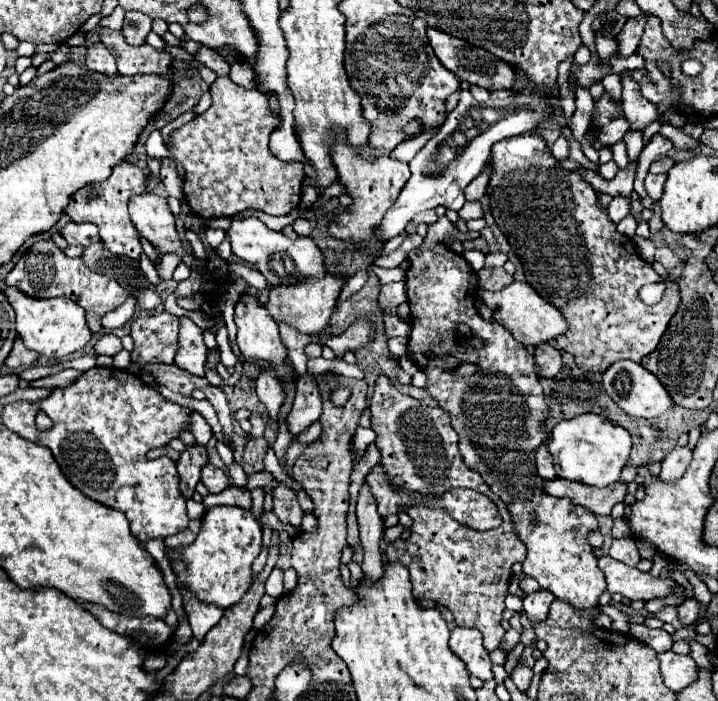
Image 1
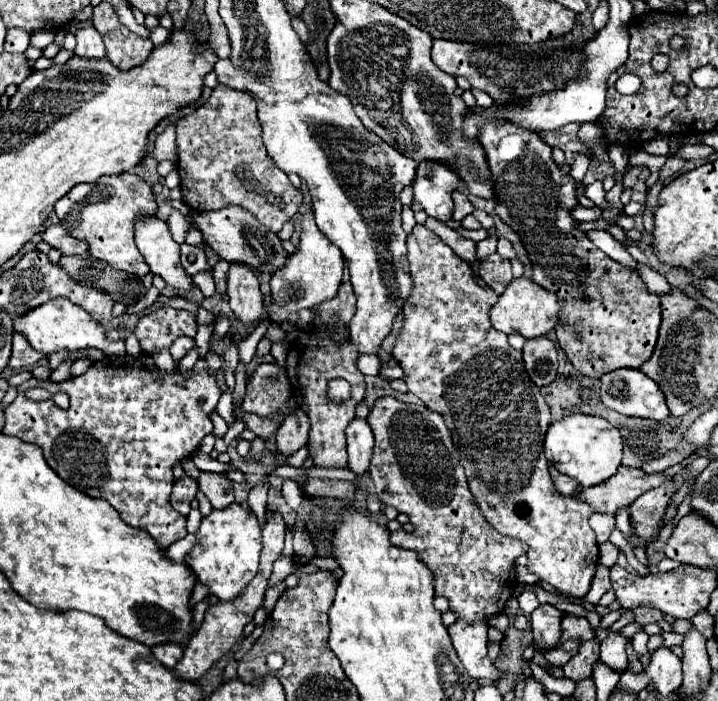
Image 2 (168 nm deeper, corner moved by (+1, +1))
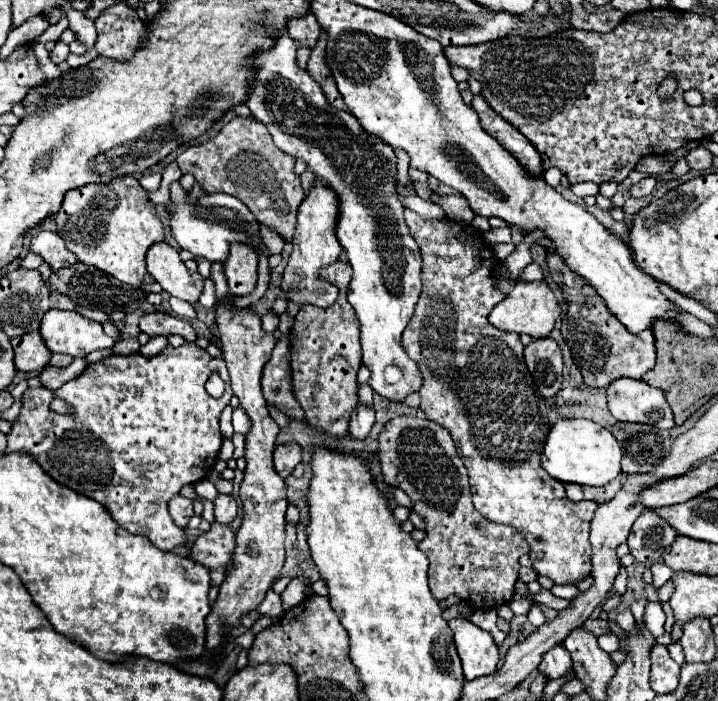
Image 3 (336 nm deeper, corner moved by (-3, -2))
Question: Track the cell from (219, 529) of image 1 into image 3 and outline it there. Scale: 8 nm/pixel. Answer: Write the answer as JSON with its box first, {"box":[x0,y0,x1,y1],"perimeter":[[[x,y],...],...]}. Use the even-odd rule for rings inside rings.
{"box":[189,522,237,572],"perimeter":[[[213,522],[207,532],[203,532],[191,546],[189,558],[207,570],[223,568],[229,572],[233,568],[233,550],[235,550],[237,530],[231,524]]]}

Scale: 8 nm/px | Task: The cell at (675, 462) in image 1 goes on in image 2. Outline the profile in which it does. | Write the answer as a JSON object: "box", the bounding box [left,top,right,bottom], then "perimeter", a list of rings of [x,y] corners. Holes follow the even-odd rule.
{"box":[631,481,675,545],"perimeter":[[[669,481],[657,489],[643,493],[631,507],[631,525],[635,527],[635,535],[645,543],[651,545],[657,541],[657,535],[663,527],[665,509],[669,505],[671,495],[675,493],[675,481]]]}

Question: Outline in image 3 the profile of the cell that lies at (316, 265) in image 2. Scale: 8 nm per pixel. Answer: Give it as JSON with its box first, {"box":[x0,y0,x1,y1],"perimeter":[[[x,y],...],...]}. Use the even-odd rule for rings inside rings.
{"box":[281,184,343,308],"perimeter":[[[313,184],[309,196],[299,206],[297,230],[293,236],[293,252],[283,270],[283,282],[281,282],[281,290],[295,306],[313,304],[319,308],[327,308],[329,304],[333,304],[333,300],[337,300],[339,290],[331,282],[319,276],[319,270],[335,264],[339,260],[339,254],[343,252],[333,232],[335,220],[337,220],[337,196],[333,196],[329,188],[317,188],[317,184]]]}

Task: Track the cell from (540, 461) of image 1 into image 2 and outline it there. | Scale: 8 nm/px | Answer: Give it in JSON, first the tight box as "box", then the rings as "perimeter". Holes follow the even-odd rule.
{"box":[551,469,581,495],"perimeter":[[[551,469],[551,479],[555,481],[555,487],[563,493],[563,495],[575,495],[579,491],[581,485],[577,485],[577,481],[573,481],[571,477],[565,477],[561,473],[557,473],[557,469]]]}

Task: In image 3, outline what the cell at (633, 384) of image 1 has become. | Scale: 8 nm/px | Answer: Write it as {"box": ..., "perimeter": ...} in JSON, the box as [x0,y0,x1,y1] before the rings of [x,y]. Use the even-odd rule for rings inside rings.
{"box":[607,378,673,428],"perimeter":[[[619,378],[607,386],[609,410],[621,422],[641,422],[657,428],[673,428],[673,412],[659,388],[643,380]]]}

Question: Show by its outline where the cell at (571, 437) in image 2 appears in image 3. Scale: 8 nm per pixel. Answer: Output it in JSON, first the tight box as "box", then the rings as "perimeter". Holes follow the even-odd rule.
{"box":[541,420,623,486],"perimeter":[[[559,420],[553,424],[545,440],[545,458],[541,458],[543,468],[561,482],[575,482],[587,486],[605,486],[621,474],[623,450],[617,438],[593,420]]]}

